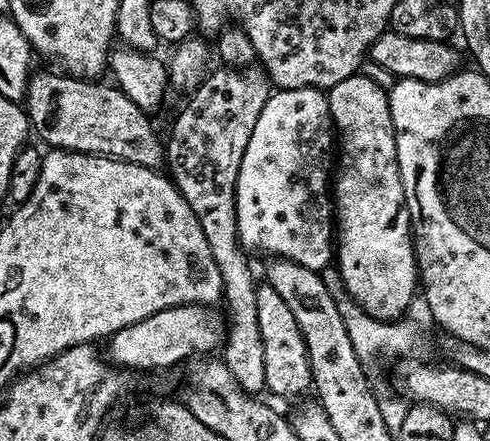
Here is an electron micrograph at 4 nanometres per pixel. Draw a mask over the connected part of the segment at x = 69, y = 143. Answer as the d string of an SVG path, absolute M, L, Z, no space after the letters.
M36 71L27 82L28 123L46 147L103 154L150 170L160 171L166 165L166 145L157 136L148 113L129 100L119 87L59 74Z

